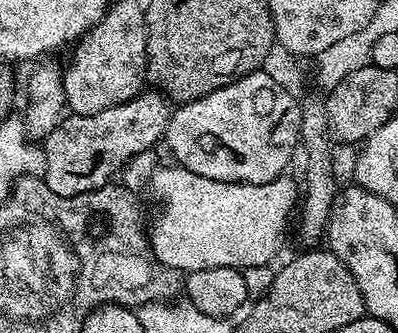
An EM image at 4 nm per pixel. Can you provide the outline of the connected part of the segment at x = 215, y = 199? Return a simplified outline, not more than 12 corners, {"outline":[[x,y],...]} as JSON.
{"outline":[[163,166],[155,259],[246,271],[278,252],[301,190]]}

